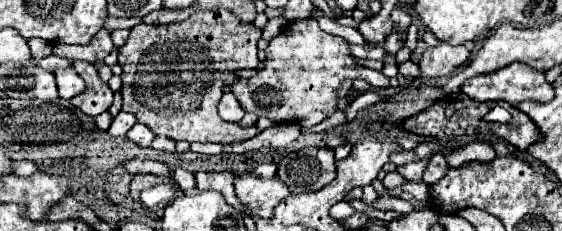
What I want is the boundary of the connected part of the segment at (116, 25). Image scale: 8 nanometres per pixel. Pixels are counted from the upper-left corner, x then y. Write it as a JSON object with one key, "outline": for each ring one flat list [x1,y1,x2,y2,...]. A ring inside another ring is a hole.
{"outline":[[108,17,104,27,110,29,110,31,116,31,116,29,130,29,136,23,140,23,140,19,112,19,112,17]]}

